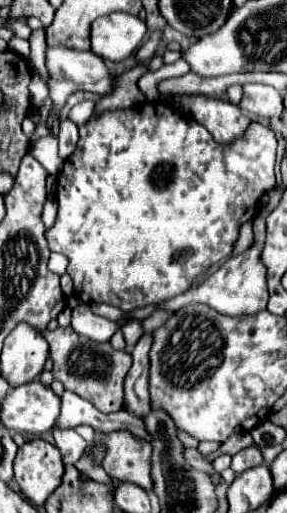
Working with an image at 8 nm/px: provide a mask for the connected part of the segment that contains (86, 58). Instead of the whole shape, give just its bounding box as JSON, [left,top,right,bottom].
[46,44,114,136]

